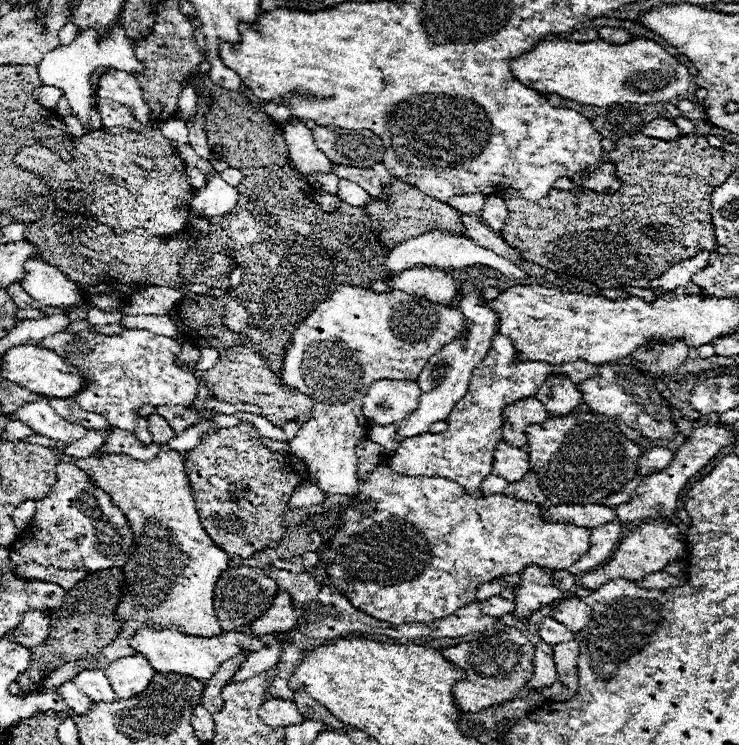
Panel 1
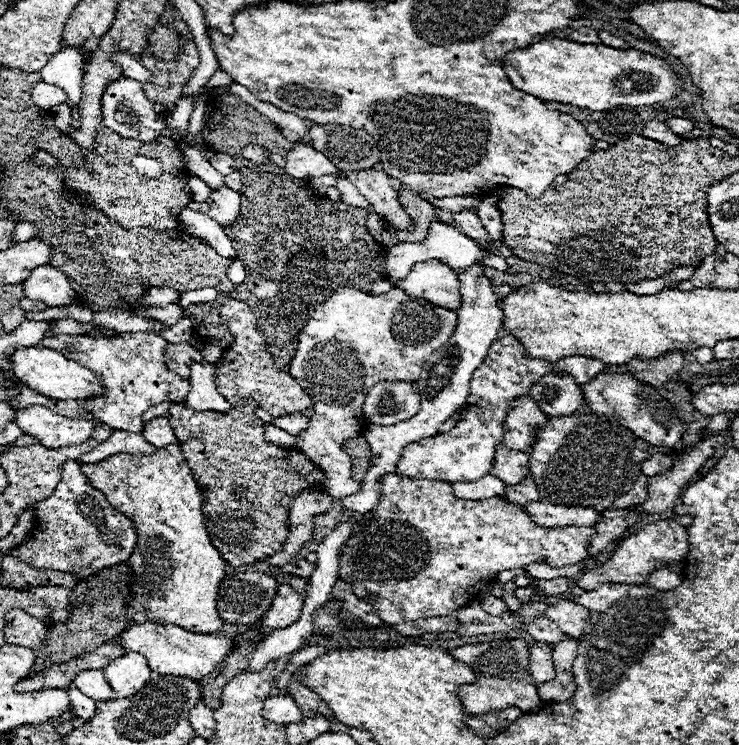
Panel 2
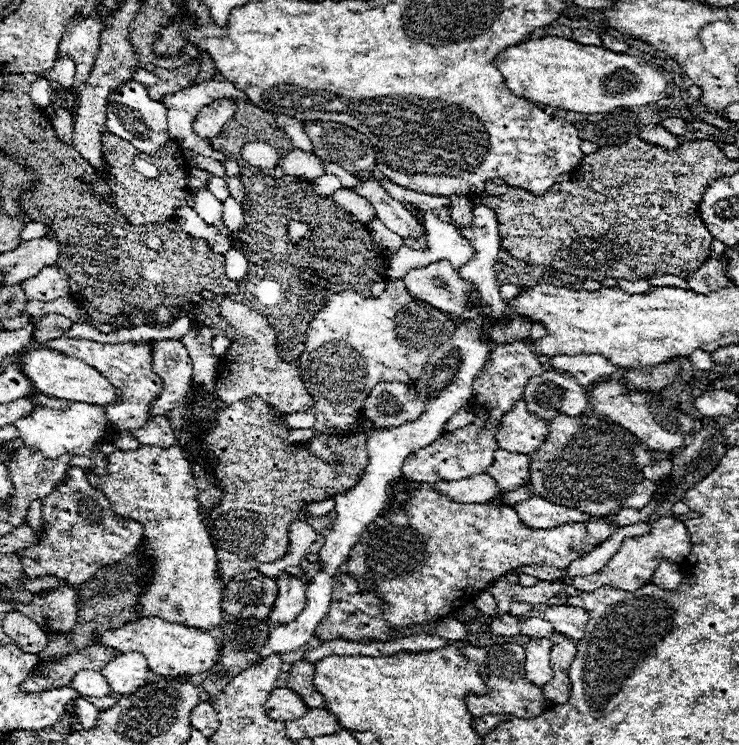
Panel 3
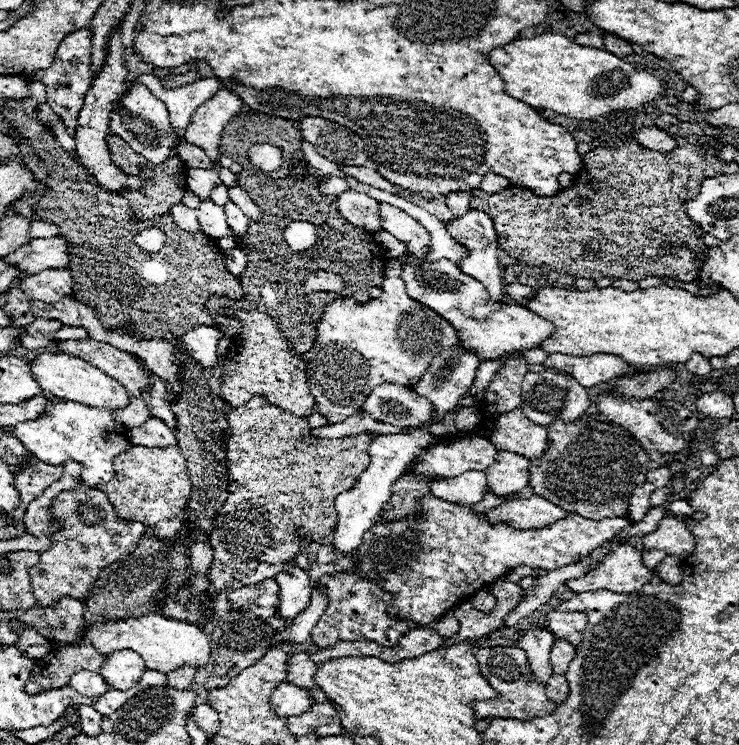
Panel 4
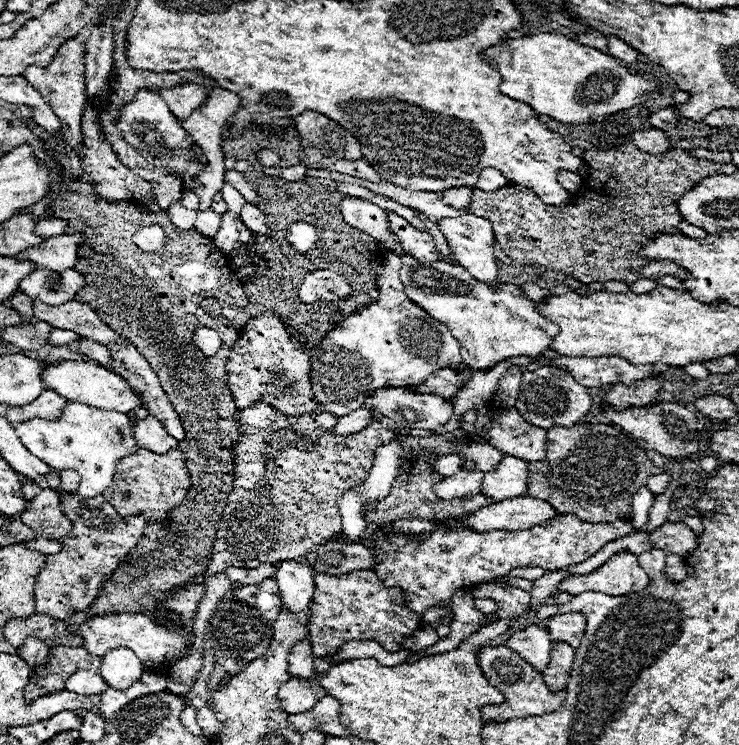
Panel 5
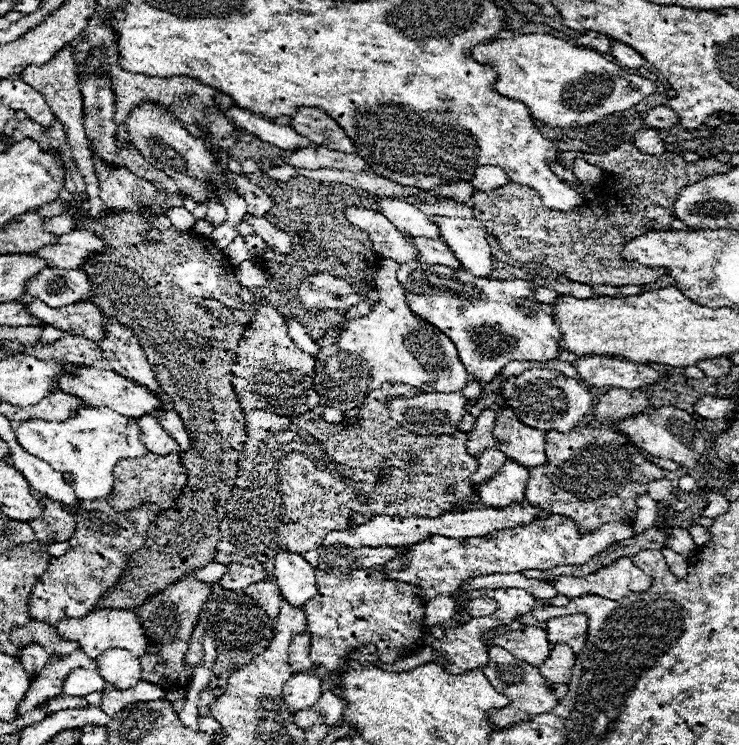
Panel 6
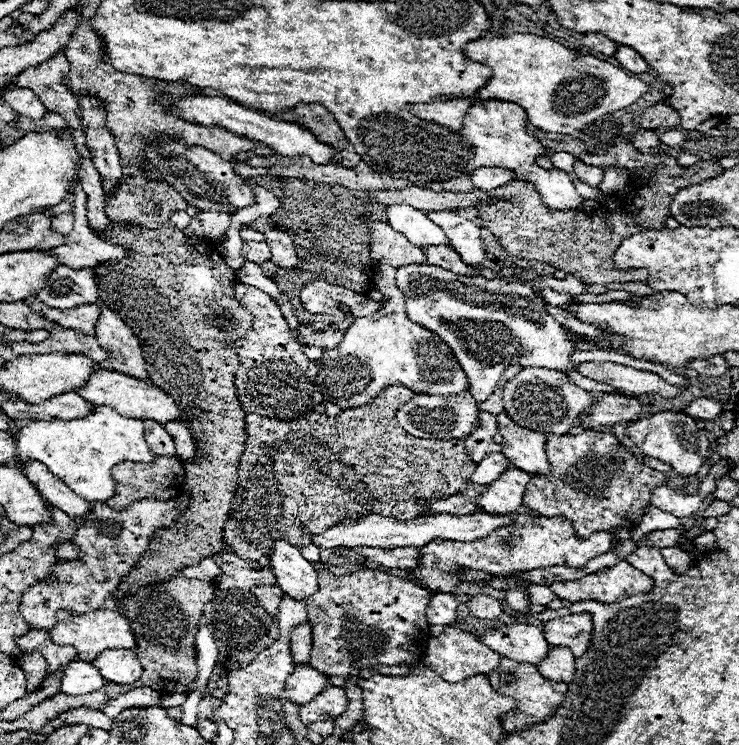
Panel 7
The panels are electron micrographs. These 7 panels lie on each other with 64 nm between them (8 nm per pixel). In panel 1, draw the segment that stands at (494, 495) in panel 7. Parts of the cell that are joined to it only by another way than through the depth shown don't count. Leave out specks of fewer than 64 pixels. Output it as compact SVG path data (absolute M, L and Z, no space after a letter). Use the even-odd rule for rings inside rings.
M506 442L496 444L494 468L492 468L494 476L500 476L512 482L512 480L520 480L522 476L526 476L528 470L530 470L530 462L522 448L512 448Z

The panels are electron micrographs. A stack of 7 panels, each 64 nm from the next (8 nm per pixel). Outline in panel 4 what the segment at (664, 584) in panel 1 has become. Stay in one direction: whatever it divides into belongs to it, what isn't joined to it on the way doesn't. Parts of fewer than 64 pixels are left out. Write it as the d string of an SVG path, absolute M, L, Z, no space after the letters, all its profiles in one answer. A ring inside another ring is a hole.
M666 556L664 562L660 564L660 572L664 582L668 584L680 584L682 582L682 568L680 568L680 560L674 560L674 556Z

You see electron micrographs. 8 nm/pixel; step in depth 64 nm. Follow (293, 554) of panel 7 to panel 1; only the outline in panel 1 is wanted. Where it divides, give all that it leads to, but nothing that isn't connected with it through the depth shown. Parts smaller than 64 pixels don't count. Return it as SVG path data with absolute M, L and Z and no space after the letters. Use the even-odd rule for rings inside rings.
M280 590L280 596L272 602L272 608L250 624L254 634L272 634L272 632L288 632L296 626L296 612L288 592Z

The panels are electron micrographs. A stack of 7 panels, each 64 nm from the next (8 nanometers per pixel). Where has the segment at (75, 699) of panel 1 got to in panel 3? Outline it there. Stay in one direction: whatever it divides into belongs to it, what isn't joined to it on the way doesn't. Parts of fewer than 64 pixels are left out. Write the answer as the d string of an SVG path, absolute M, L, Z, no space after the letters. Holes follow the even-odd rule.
M84 698L76 700L76 716L78 716L78 724L82 728L94 728L96 720L98 720L98 710L94 708L94 704L86 702Z

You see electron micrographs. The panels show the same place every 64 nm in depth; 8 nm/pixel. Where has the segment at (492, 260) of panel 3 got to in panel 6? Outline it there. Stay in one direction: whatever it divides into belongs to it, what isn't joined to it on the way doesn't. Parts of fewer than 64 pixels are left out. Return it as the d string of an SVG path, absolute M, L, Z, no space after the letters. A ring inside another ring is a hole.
M434 216L432 222L438 224L442 238L446 238L446 244L468 272L480 278L492 272L492 254L486 242L486 228L480 220Z

